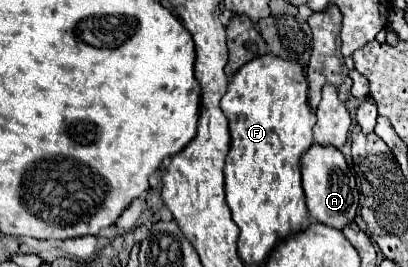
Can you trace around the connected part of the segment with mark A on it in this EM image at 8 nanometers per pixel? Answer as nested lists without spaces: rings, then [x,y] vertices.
[[[314,144],[302,156],[302,186],[306,192],[306,204],[310,210],[310,218],[322,222],[330,228],[342,230],[348,222],[354,222],[358,210],[358,188],[354,176],[346,164],[344,154],[334,146],[320,146]]]

